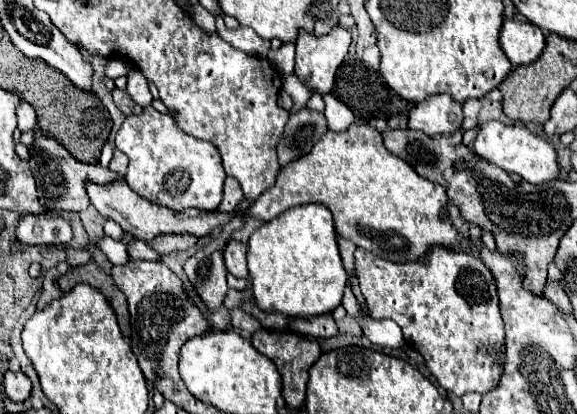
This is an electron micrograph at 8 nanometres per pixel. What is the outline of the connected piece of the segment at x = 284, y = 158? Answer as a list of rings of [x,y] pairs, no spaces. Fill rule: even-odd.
[[[301,109],[289,115],[289,121],[283,129],[283,135],[277,143],[277,157],[279,167],[285,167],[291,161],[307,155],[311,147],[323,137],[327,131],[327,121],[323,113]]]

